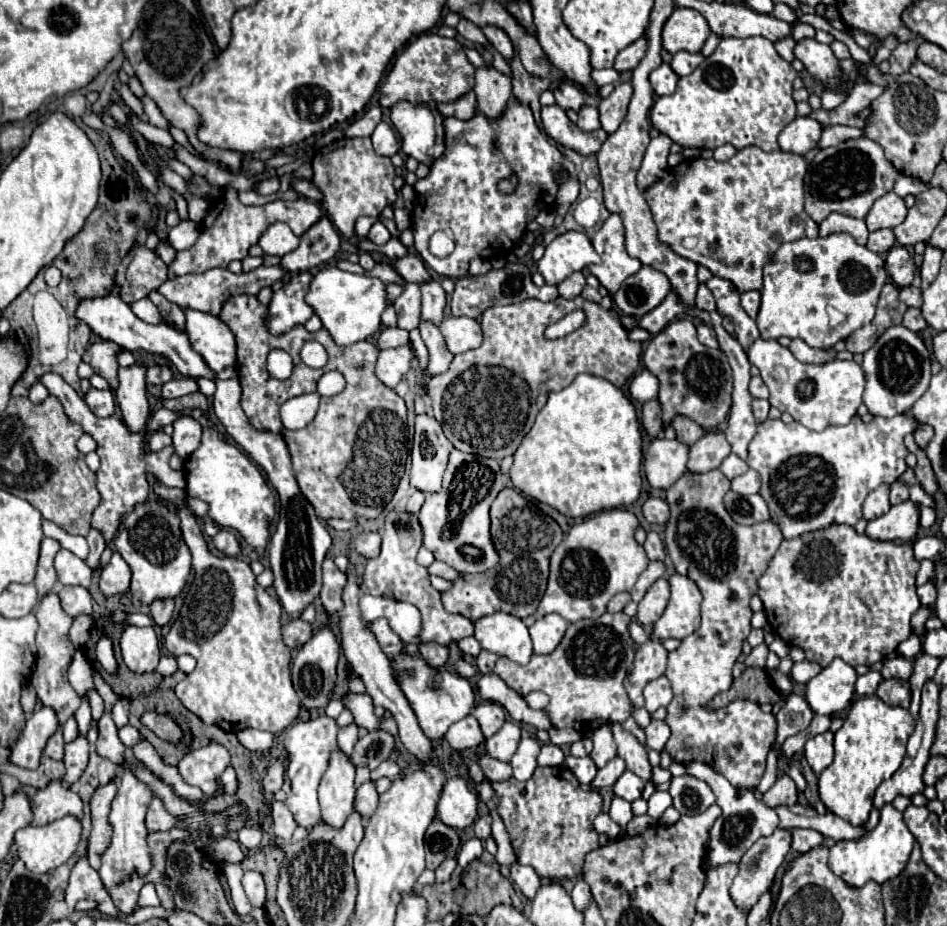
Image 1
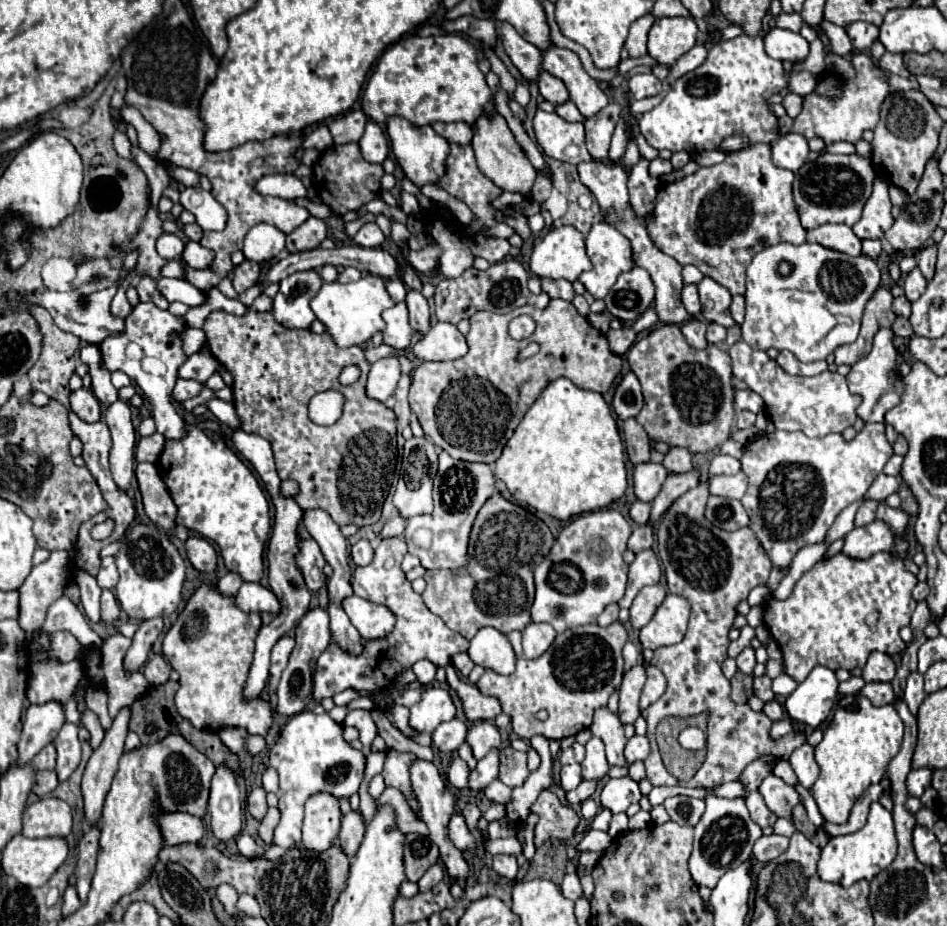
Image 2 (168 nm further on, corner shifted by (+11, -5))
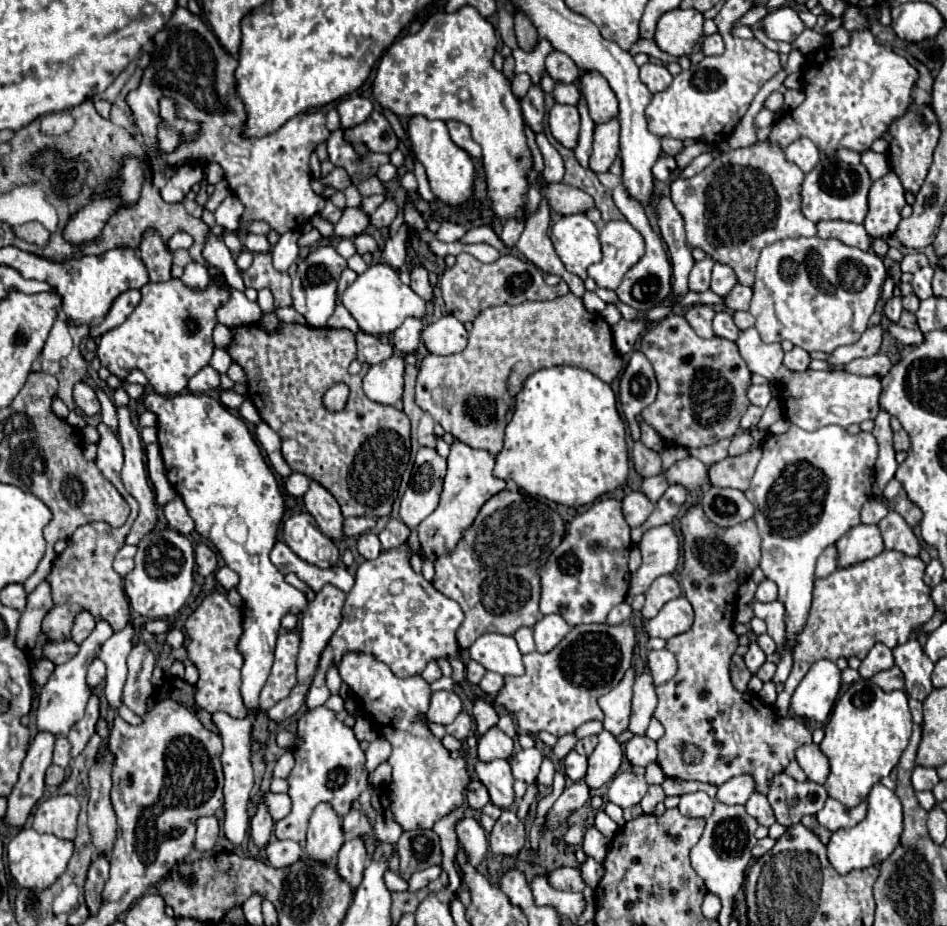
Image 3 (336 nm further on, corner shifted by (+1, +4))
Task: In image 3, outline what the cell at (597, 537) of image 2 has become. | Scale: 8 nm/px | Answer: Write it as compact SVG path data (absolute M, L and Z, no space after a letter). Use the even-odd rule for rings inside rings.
M614 498L592 504L570 522L564 540L540 570L540 612L560 614L570 626L606 622L608 612L626 598L630 586L630 548L630 526L624 520L622 504Z

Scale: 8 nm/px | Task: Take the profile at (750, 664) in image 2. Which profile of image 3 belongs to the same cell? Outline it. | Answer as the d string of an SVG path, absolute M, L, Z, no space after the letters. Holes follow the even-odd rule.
M752 642L750 648L748 648L748 654L744 656L744 660L746 660L748 670L750 670L752 674L756 674L756 670L766 662L766 654L762 652L762 648L760 648L756 642Z

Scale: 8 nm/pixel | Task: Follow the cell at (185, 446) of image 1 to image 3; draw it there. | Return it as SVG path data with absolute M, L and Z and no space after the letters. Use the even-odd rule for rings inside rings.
M170 278L168 282L144 284L140 294L140 304L124 320L124 324L102 334L96 350L98 358L102 366L120 380L124 380L130 370L140 370L158 394L180 394L188 380L212 358L212 330L218 324L216 310L230 298L228 284L210 282L204 290L192 290L184 286L180 278ZM188 324L196 324L196 330L190 332Z

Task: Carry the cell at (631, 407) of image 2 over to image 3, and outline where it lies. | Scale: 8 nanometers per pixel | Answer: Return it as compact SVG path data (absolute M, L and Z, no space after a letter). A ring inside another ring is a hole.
M634 350L620 378L620 394L618 394L620 406L630 424L634 442L638 440L636 416L642 412L642 408L654 402L656 394L658 394L658 382L654 376L654 368L640 350Z

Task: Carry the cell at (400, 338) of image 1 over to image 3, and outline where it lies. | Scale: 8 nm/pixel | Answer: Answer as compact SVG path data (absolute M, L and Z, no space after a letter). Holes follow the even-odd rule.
M366 332L356 334L356 346L358 346L358 360L370 366L380 364L394 354L392 344L382 344L376 336L370 336Z

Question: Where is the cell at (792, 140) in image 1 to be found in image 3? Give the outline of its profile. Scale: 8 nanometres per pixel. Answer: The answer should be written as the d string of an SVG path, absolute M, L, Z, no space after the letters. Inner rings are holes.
M800 138L800 140L792 142L792 144L784 150L784 154L786 154L786 158L788 158L790 162L794 162L804 174L808 174L808 172L816 166L816 162L820 160L818 148L816 148L808 138Z

